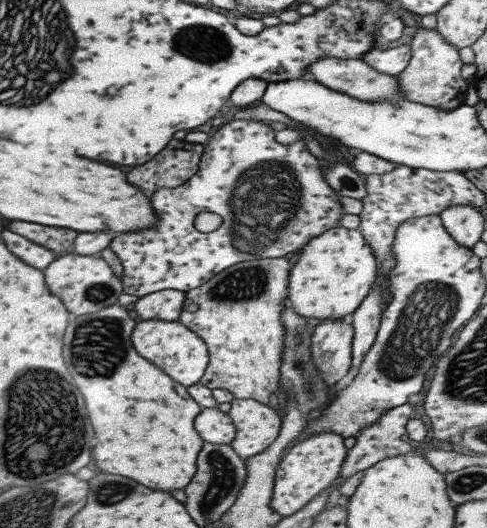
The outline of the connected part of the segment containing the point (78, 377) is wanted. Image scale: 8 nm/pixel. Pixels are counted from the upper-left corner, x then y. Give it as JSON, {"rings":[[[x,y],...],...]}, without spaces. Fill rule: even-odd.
{"rings":[[[118,303],[104,307],[96,313],[80,315],[80,319],[72,317],[66,327],[70,329],[70,339],[68,335],[64,335],[62,339],[64,363],[76,387],[84,395],[84,403],[94,427],[94,437],[96,437],[96,445],[92,449],[94,465],[102,471],[134,479],[148,489],[182,491],[190,483],[192,475],[196,473],[196,465],[194,465],[196,455],[204,443],[192,427],[194,417],[200,413],[200,405],[196,405],[190,399],[186,387],[168,379],[168,375],[164,375],[152,363],[140,359],[134,353],[134,347],[130,345],[134,326],[134,319],[128,315],[127,308],[121,307]],[[104,347],[106,349],[110,347],[110,361],[104,357],[106,353]]]}

